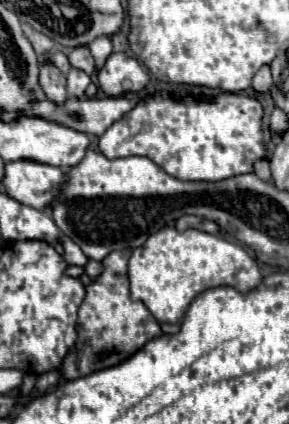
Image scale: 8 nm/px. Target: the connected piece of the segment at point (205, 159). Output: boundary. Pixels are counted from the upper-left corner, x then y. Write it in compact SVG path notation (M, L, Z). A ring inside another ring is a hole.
M156 93L140 101L128 115L116 121L102 137L100 151L106 157L152 157L168 175L180 181L222 181L252 173L252 165L264 159L262 105L248 95L216 95L216 101L174 101L168 93Z

